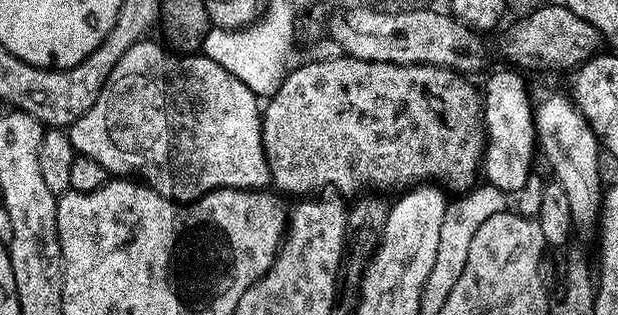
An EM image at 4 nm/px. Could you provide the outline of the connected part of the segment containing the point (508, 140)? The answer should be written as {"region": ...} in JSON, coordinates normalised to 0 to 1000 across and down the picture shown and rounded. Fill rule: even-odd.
{"region":[[[804,229],[782,286],[782,403],[788,435],[782,486],[782,559],[793,587],[819,616],[835,616],[853,578],[862,521],[869,419],[862,406],[859,292],[830,229]]]}

